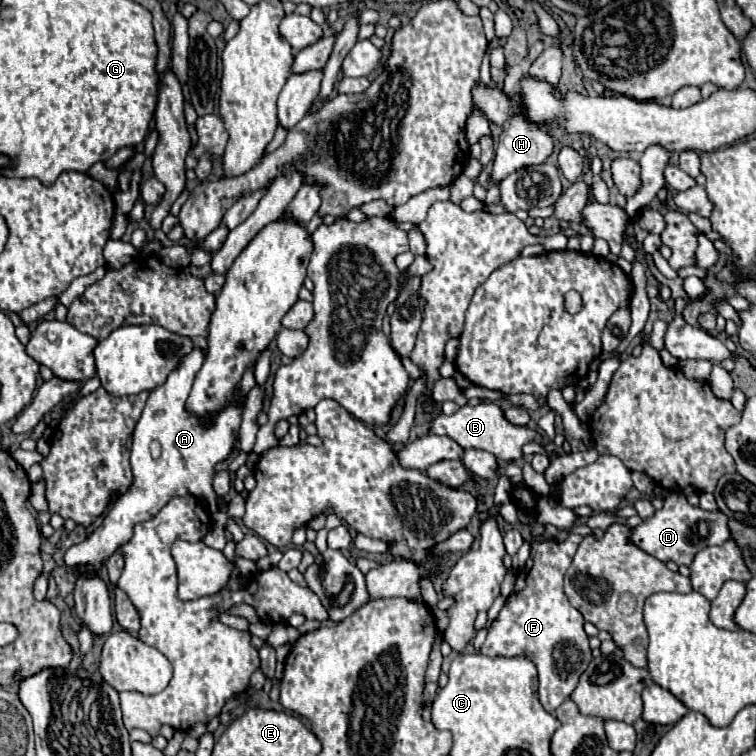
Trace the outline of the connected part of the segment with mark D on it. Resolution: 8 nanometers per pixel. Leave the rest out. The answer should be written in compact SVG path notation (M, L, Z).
M671 492L663 508L657 510L651 518L645 518L639 526L631 530L629 540L643 552L655 556L661 562L675 562L675 564L685 564L689 566L693 562L693 556L701 552L705 546L715 546L723 544L729 540L729 528L727 528L727 516L723 512L705 512L699 506L691 506L685 500L685 494L681 492Z

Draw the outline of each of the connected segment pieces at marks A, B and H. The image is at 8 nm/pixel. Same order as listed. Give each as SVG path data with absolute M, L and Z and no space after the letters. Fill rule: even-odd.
M193 348L177 370L173 370L167 382L155 388L147 400L147 406L133 432L131 448L131 472L133 482L125 494L121 494L109 508L103 524L95 528L83 542L71 546L65 552L65 566L73 572L73 578L87 574L99 574L109 556L133 536L133 526L153 518L173 496L191 494L207 504L210 513L218 509L217 494L213 492L213 466L223 462L233 444L241 424L243 408L229 404L221 414L213 418L211 426L201 426L201 416L193 416L185 410L191 384L205 362L205 350ZM153 444L159 444L159 456L153 456Z
M481 402L477 406L463 406L463 408L459 408L459 412L451 414L451 416L445 416L443 412L439 412L433 416L431 432L439 434L439 436L449 436L465 450L477 448L477 450L491 452L497 456L497 460L503 460L503 462L515 462L515 460L523 458L525 444L541 442L541 434L537 430L531 430L527 426L517 426L517 424L511 424L509 420L505 420L503 410L495 402Z
M521 108L511 116L509 124L505 124L499 144L495 148L493 160L493 182L501 182L501 178L513 174L517 168L543 164L553 150L553 138L545 126L531 124Z

